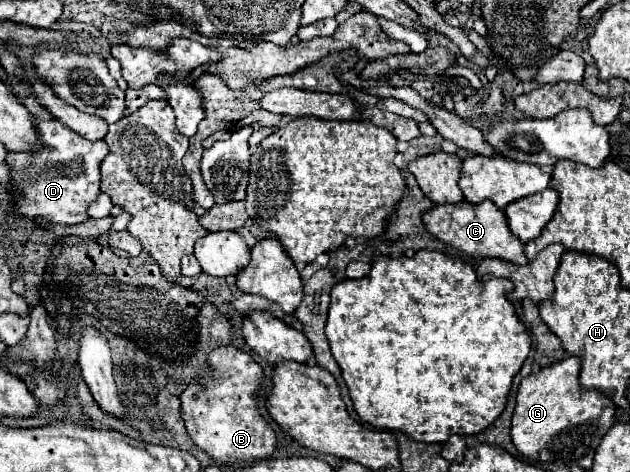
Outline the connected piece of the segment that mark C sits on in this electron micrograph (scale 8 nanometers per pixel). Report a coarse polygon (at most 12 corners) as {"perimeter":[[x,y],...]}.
{"perimeter":[[490,200],[440,204],[426,228],[472,258],[524,266],[522,242]]}

